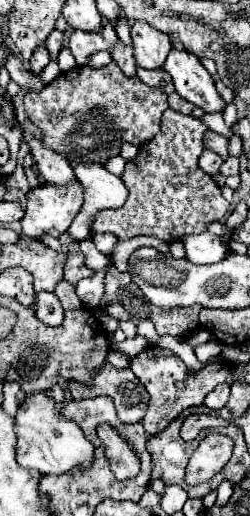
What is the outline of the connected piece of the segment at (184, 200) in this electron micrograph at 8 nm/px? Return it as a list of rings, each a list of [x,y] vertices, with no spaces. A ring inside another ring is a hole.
[[[166,109],[162,129],[148,145],[140,147],[136,159],[126,163],[122,181],[128,187],[128,201],[120,209],[100,211],[92,221],[94,233],[114,233],[118,239],[134,235],[156,235],[172,243],[188,233],[202,233],[212,221],[222,221],[230,203],[222,197],[214,179],[198,165],[204,149],[202,135],[208,127],[184,113]]]

